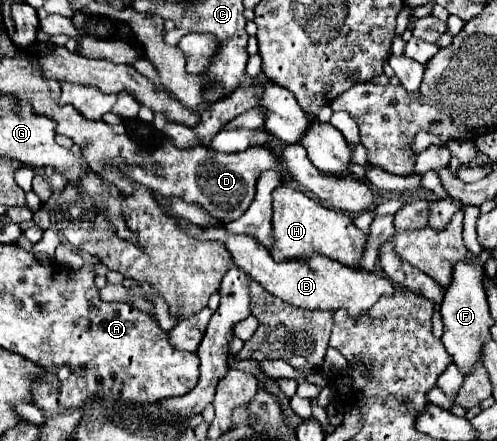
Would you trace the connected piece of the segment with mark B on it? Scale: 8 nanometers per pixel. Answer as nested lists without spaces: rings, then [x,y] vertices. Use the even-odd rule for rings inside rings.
[[[179,221],[179,225],[183,229],[189,229],[189,233],[193,233],[193,237],[221,241],[227,247],[227,251],[233,255],[233,261],[241,269],[245,269],[245,273],[249,273],[257,283],[261,283],[271,295],[283,299],[289,305],[301,307],[301,309],[309,309],[309,311],[345,309],[349,313],[349,317],[359,319],[381,297],[393,297],[397,291],[387,277],[381,277],[381,275],[375,275],[369,271],[357,273],[357,269],[345,269],[345,265],[337,265],[335,261],[325,261],[325,257],[315,257],[313,261],[275,263],[271,253],[265,251],[261,247],[261,243],[255,241],[253,237],[231,235],[225,231],[225,227],[221,227],[221,229],[193,229],[193,225],[189,225],[187,221]]]

